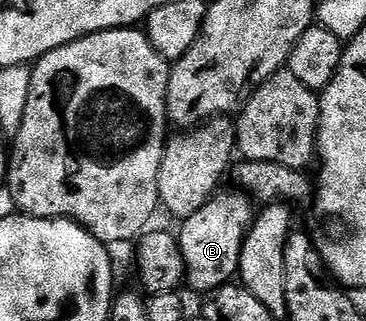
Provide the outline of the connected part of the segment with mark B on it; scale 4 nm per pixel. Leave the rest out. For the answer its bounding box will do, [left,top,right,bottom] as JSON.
[179,190,255,293]

